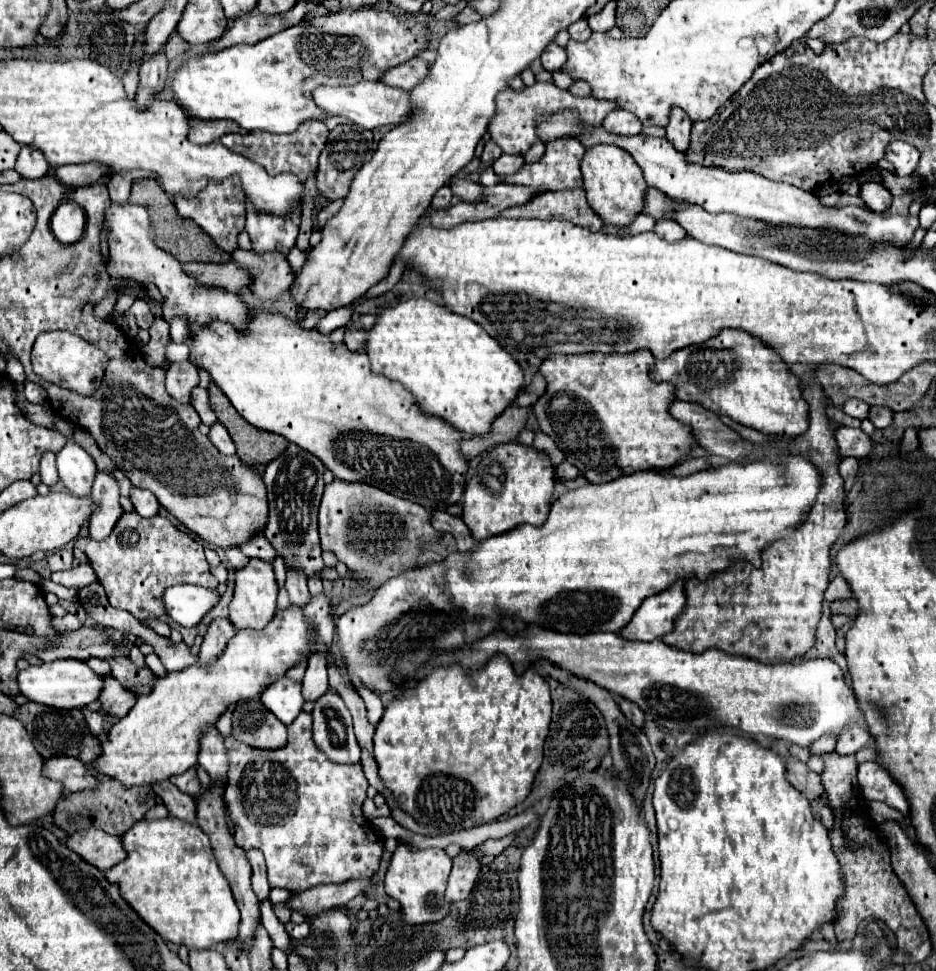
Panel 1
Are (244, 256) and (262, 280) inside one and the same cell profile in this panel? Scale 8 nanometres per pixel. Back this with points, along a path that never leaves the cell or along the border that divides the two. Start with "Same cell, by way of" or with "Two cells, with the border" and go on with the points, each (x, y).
Same cell, by way of (261, 263)

